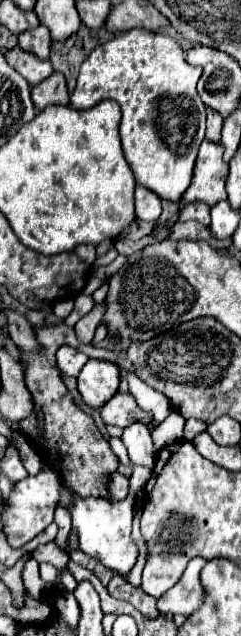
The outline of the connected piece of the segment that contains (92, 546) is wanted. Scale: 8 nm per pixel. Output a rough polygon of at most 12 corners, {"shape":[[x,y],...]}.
{"shape":[[62,485],[80,549],[128,577],[138,559],[132,495],[78,499]]}

